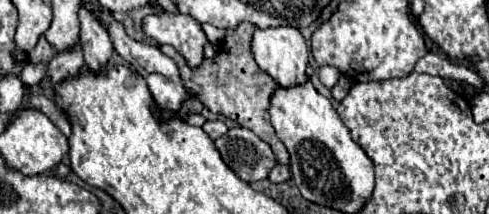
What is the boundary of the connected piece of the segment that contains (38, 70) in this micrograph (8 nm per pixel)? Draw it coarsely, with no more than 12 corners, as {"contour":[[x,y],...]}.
{"contour":[[27,63],[19,79],[25,85],[37,85],[45,79],[45,67]]}

